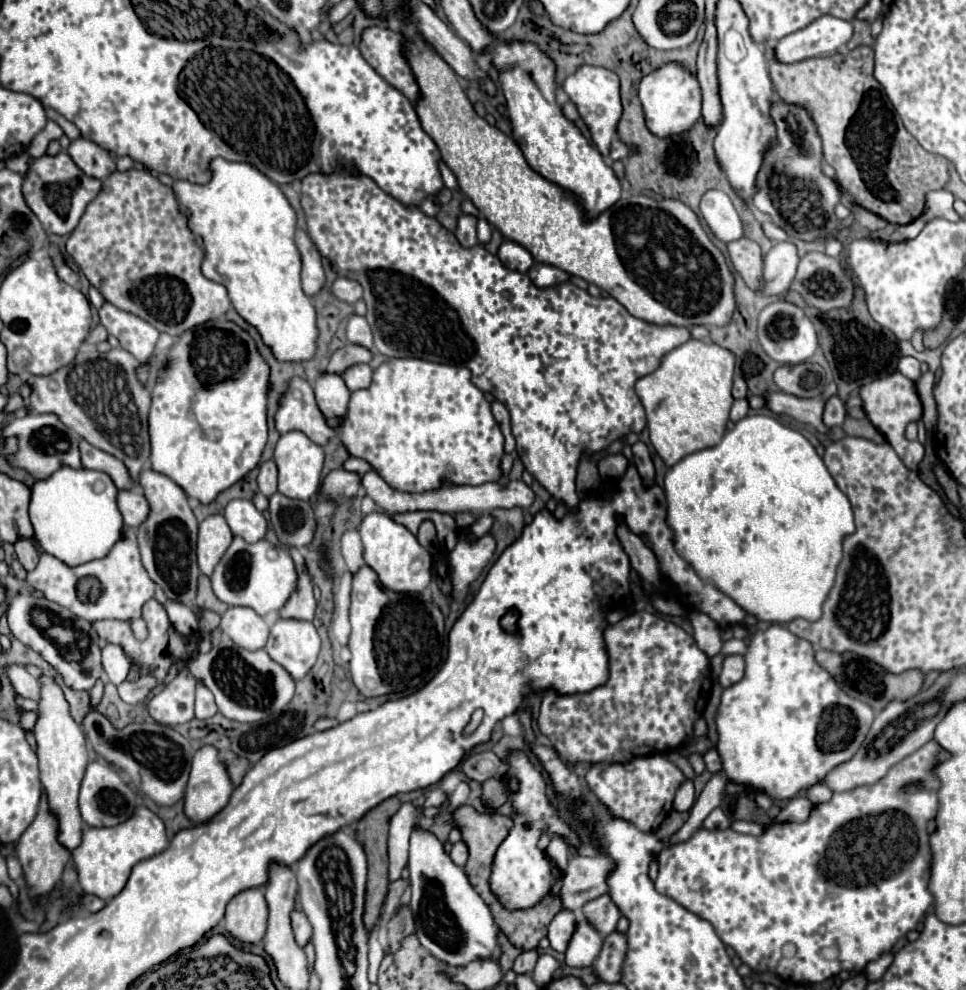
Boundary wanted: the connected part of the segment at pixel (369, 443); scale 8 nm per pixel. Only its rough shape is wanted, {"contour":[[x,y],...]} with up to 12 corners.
{"contour":[[389,359],[337,427],[295,377],[279,433],[343,443],[405,493],[499,481],[465,367]]}

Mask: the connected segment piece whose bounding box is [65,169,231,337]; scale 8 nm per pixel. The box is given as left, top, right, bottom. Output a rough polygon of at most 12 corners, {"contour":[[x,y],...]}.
{"contour":[[113,171],[65,251],[105,301],[173,337],[225,285],[173,189]]}

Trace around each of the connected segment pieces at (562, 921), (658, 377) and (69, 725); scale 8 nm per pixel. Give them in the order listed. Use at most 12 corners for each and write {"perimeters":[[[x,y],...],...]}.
{"perimeters":[[[573,911],[553,917],[547,937],[563,953],[577,927]],[[689,339],[635,383],[665,467],[723,439],[733,351]],[[39,677],[33,727],[59,841],[81,843],[89,751],[59,683]]]}

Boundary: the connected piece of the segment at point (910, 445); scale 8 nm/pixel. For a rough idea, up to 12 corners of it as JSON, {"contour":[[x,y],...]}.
{"contour":[[899,371],[861,387],[869,421],[917,471],[923,445],[905,439],[921,417],[913,381]]}

